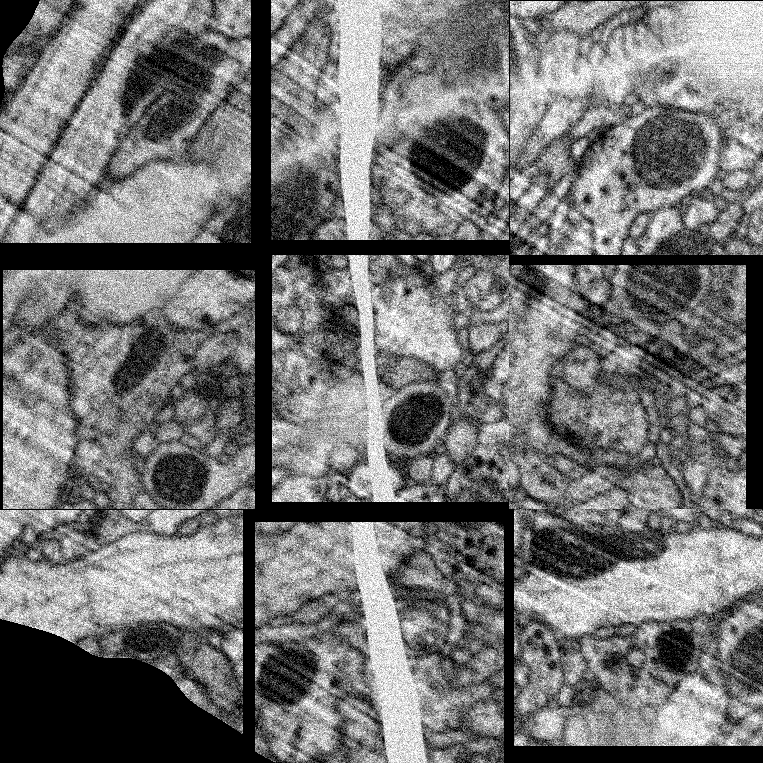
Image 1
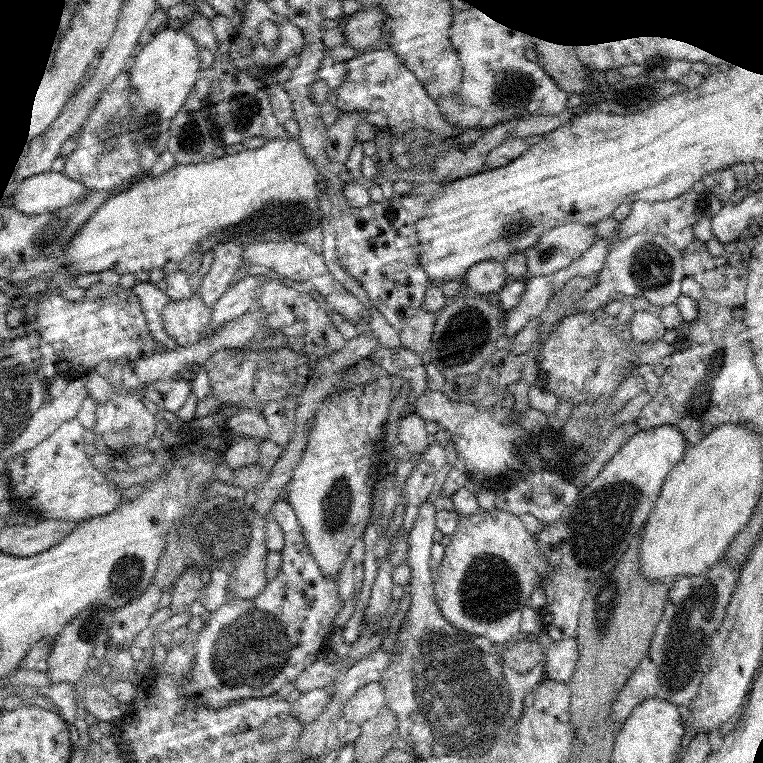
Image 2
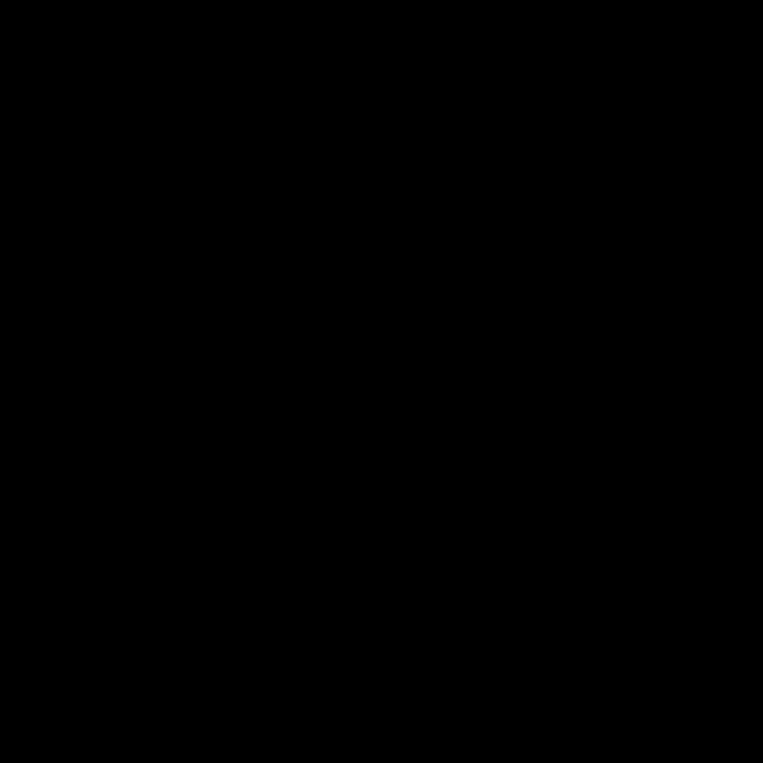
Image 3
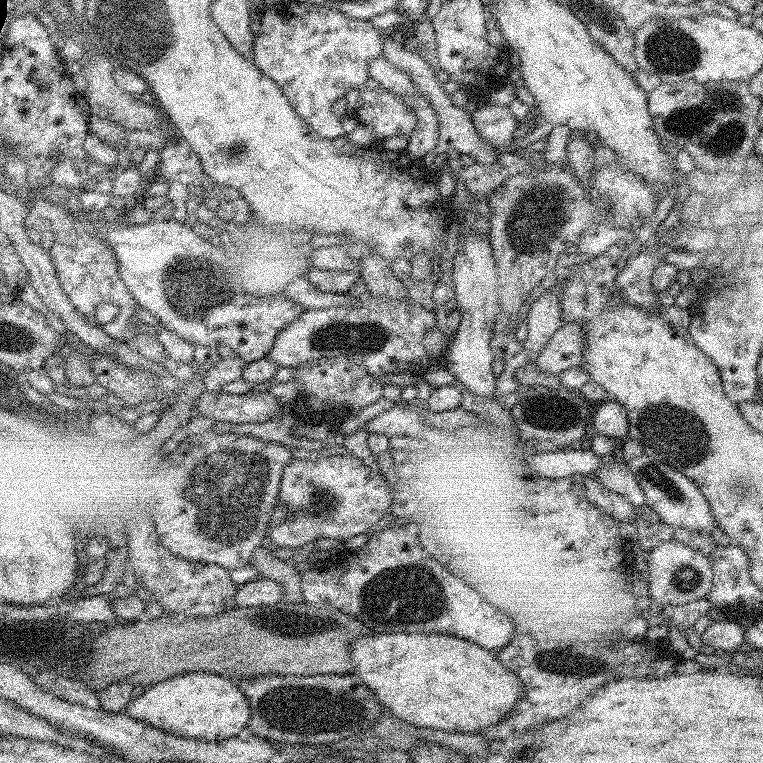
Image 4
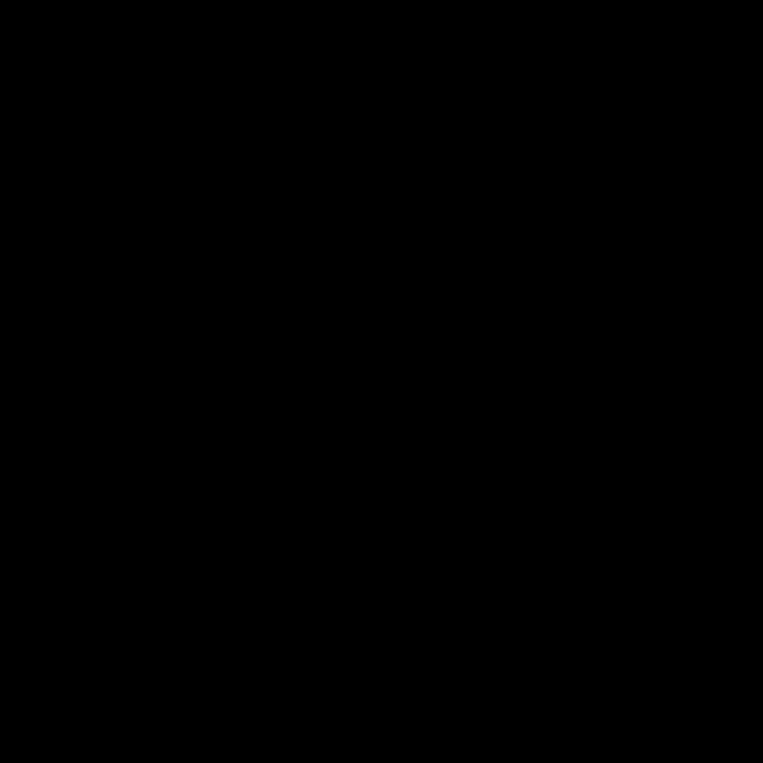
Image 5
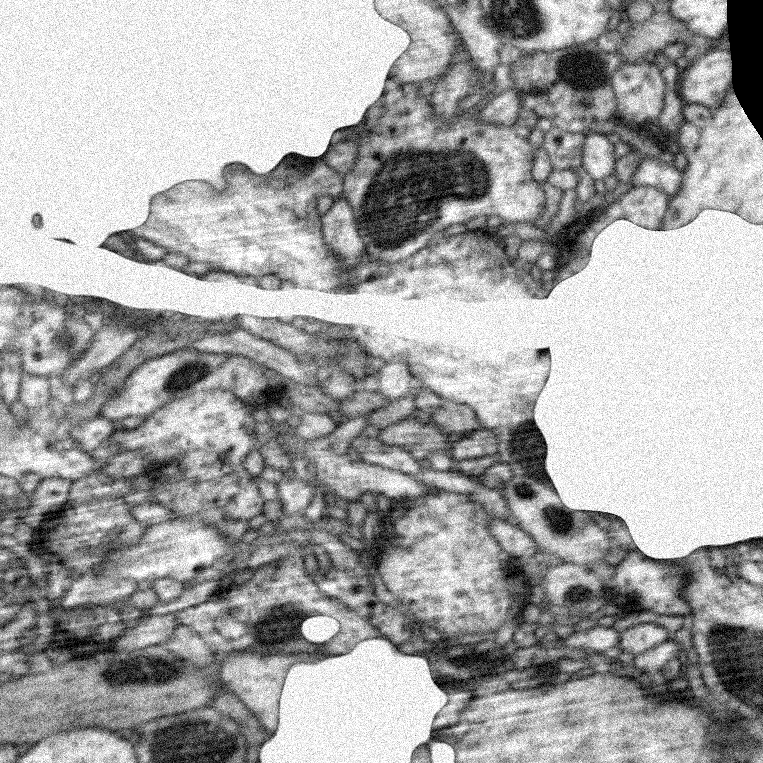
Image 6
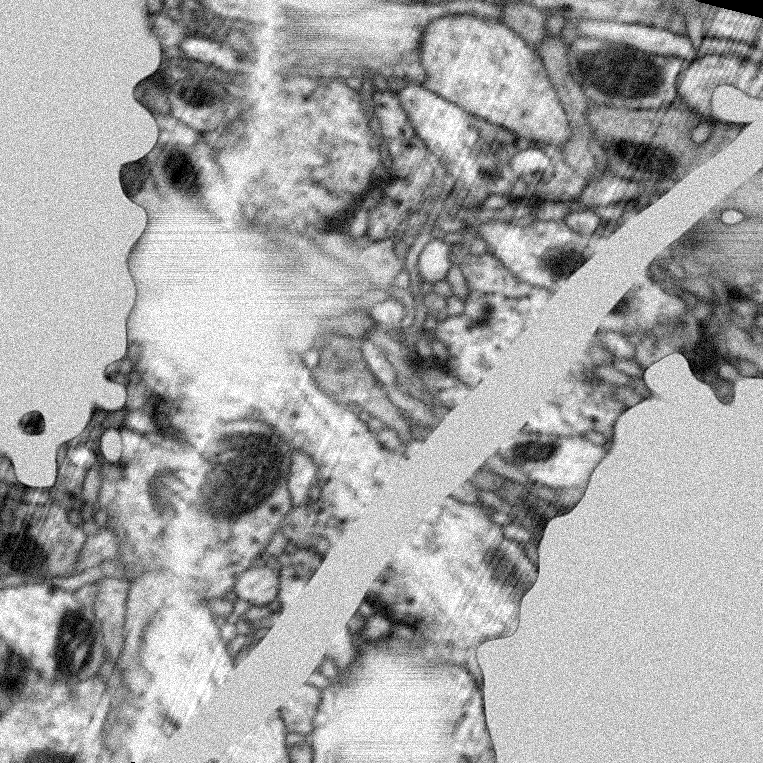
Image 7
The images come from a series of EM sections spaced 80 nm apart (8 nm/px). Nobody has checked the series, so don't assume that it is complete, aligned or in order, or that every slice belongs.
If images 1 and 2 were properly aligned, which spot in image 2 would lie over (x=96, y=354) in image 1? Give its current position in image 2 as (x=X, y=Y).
(x=745, y=381)

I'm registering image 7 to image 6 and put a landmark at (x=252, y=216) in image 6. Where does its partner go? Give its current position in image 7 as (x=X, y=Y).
(x=414, y=546)

